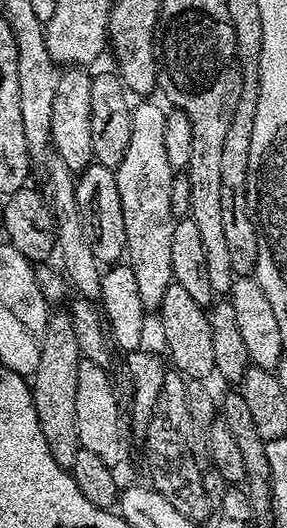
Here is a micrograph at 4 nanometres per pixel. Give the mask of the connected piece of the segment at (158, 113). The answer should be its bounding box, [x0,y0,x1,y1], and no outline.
[115,101,175,312]

